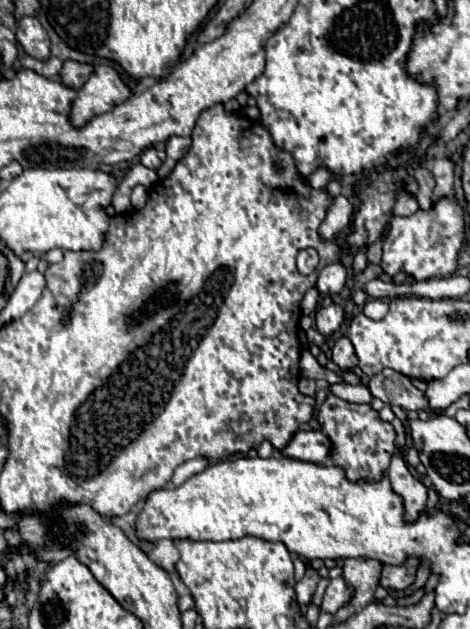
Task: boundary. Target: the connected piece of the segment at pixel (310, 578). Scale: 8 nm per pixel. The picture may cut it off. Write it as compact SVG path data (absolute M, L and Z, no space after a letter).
M306 568L306 576L302 578L302 582L296 584L296 600L298 600L298 604L306 606L306 604L312 602L312 594L316 590L318 580L320 580L318 572L312 570L312 568Z

